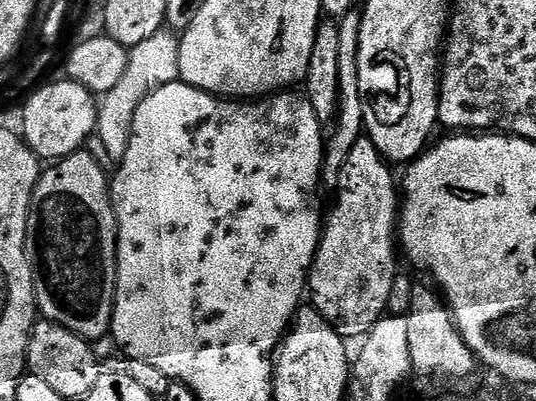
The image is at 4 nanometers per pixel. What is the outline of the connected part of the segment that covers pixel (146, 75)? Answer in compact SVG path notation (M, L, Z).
M163 30L152 34L148 42L140 42L140 46L129 49L130 62L120 86L108 90L100 100L100 127L97 139L102 139L108 155L114 162L120 162L128 154L130 131L134 128L136 112L146 98L160 86L173 84L179 79L180 50L179 37L173 31Z

